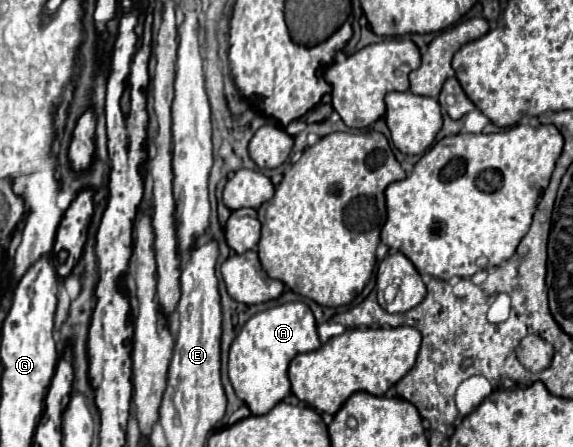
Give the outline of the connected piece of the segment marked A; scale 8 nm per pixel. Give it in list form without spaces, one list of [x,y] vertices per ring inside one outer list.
[[[290,301],[266,311],[256,313],[246,321],[242,331],[236,335],[230,347],[230,361],[228,361],[228,375],[236,395],[250,407],[252,415],[268,413],[276,403],[290,395],[290,381],[288,381],[288,365],[290,361],[308,351],[316,351],[318,331],[316,319],[310,307],[302,301]]]

